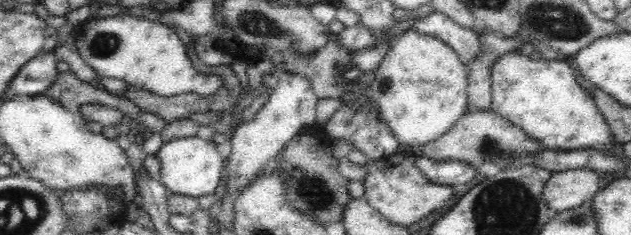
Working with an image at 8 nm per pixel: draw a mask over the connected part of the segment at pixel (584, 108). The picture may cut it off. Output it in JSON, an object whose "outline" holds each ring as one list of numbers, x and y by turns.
{"outline":[[518,50,505,53,497,57,489,67,489,78,491,78,492,103,491,110,502,115,503,118,513,123,513,126,527,131,529,138,538,139,549,149,585,149,585,147,596,147,611,151,614,139,602,114,597,110,594,97,585,87,575,82,573,69,562,57,555,60,541,58,533,60,528,55]]}

